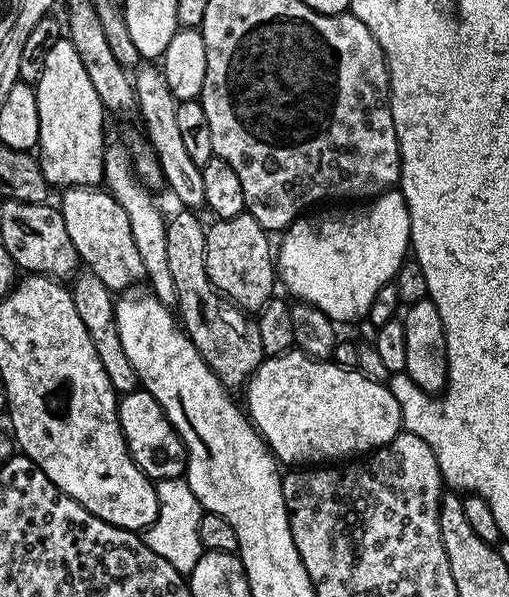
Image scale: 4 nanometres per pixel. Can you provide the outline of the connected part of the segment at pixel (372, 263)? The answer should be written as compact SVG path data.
M393 187L387 193L356 203L353 209L332 209L329 213L312 211L301 215L283 230L284 237L278 241L278 277L297 302L318 307L326 311L330 319L337 323L367 318L370 303L383 285L395 278L410 253L410 211L406 199L399 188Z

